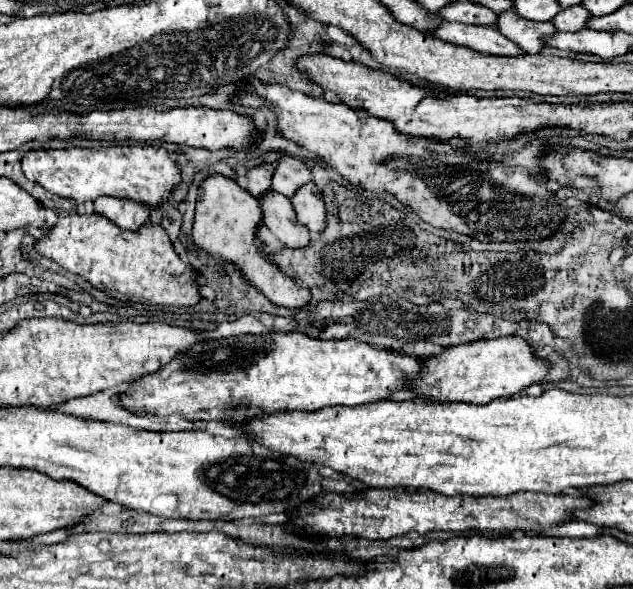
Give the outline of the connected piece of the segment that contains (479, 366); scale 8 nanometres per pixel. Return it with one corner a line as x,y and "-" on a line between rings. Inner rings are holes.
499,337
449,347
439,357
427,357
423,373
413,381
413,387
417,397
431,397
433,401
487,403
523,393
529,385
541,383
549,371
551,363
539,357
523,337

